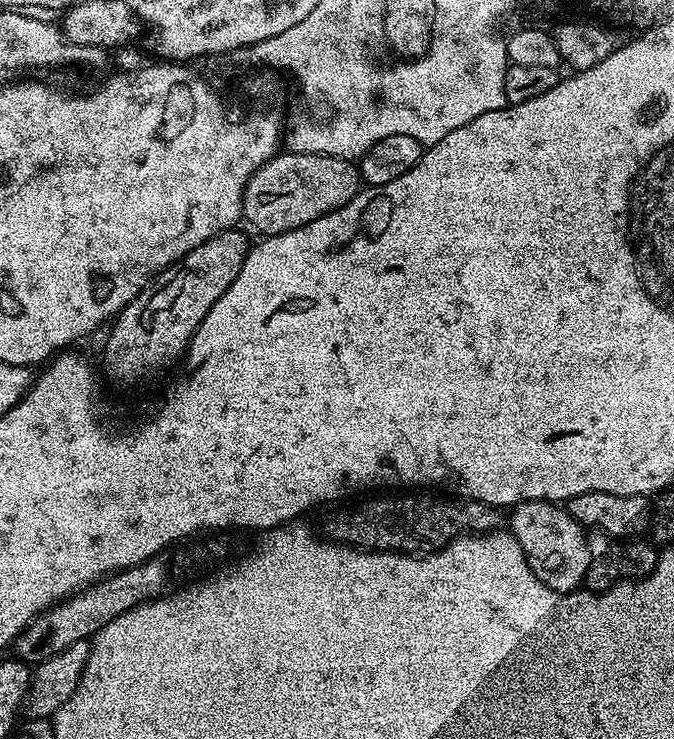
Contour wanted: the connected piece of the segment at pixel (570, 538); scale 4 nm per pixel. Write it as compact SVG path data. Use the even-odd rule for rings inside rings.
M523 500L511 509L510 515L512 515L512 525L510 525L512 537L522 546L528 565L534 570L536 577L555 592L577 591L593 567L592 552L588 549L589 533L584 525L572 517L567 507L551 500Z

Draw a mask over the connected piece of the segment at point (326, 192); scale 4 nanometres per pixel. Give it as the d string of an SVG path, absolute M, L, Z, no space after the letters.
M284 150L267 160L250 178L244 191L243 219L257 228L261 237L277 236L306 226L314 218L329 216L361 190L360 170L353 161Z

